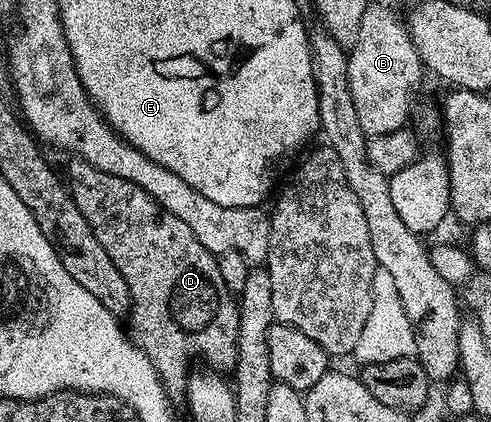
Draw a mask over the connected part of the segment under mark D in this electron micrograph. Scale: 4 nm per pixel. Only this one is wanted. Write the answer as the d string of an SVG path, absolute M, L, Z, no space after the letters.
M74 158L71 161L70 180L68 176L70 196L128 284L131 291L128 335L158 371L166 393L172 398L185 393L192 371L190 363L194 359L203 360L206 363L203 365L219 374L229 373L238 357L238 302L226 288L218 256L207 250L196 234L192 234L192 226L188 226L188 222L180 222L176 214L160 206L147 192L140 190L140 186L124 178L104 174L104 170L96 170L96 166L83 160Z

